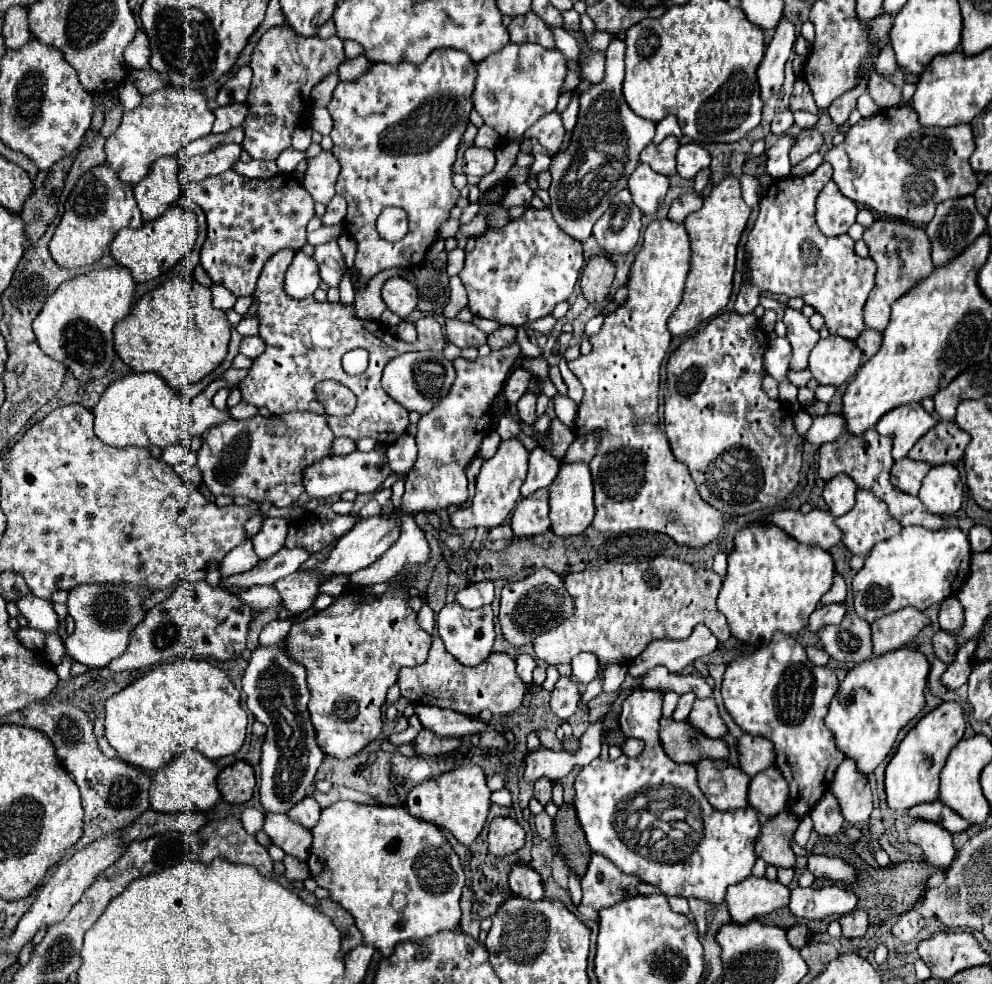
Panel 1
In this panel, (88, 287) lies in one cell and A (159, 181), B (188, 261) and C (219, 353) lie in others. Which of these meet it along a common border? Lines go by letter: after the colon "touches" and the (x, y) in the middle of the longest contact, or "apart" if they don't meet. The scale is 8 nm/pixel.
A: apart
B: touches (129, 272)
C: touches (116, 324)

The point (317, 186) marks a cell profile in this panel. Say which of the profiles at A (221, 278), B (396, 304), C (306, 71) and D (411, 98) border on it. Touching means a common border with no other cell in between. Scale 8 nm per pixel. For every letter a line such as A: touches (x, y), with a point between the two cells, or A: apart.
A: touches (308, 192)
B: apart
C: apart
D: touches (339, 171)

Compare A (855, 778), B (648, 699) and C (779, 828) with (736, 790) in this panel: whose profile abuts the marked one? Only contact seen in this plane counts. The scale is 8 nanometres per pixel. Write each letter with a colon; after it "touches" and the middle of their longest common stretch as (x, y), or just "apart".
A: apart
B: touches (708, 800)
C: apart

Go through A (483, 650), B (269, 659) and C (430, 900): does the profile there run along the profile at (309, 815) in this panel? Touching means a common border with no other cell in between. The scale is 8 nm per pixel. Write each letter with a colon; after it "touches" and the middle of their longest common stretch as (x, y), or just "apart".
A: apart
B: touches (297, 802)
C: touches (318, 820)

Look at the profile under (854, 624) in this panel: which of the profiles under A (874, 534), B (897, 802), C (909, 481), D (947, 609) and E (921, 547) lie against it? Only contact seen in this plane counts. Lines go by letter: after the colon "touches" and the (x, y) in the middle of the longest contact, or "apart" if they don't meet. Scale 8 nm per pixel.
A: apart
B: apart
C: apart
D: apart
E: touches (863, 619)

